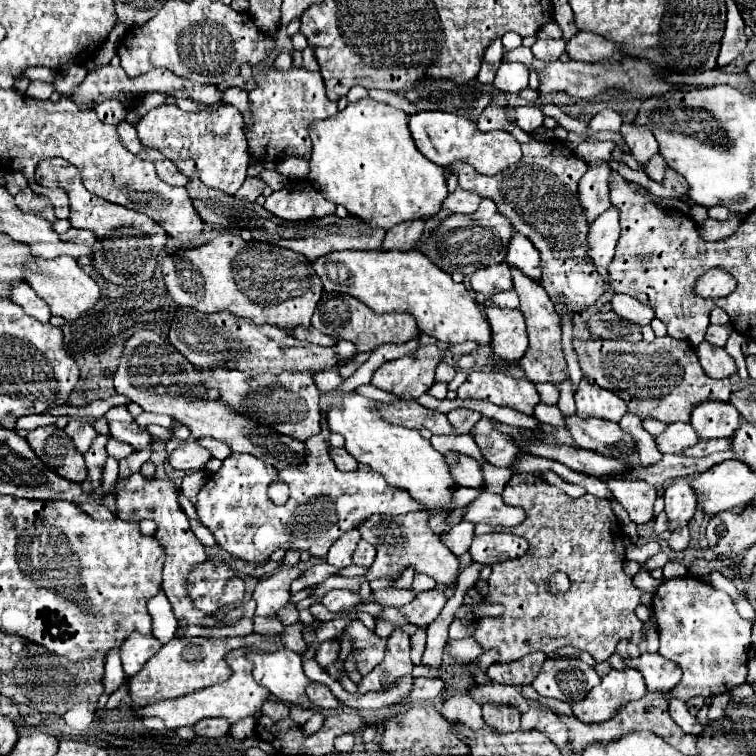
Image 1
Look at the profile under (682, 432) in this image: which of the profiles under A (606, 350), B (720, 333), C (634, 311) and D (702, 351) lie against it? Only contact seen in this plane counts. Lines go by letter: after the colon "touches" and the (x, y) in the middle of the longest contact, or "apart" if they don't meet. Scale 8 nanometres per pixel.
A: touches (679, 421)
B: apart
C: apart
D: apart

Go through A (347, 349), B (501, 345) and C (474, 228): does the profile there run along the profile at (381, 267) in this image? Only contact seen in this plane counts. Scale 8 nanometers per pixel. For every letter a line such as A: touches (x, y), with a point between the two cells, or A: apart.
A: apart
B: touches (488, 323)
C: touches (432, 261)

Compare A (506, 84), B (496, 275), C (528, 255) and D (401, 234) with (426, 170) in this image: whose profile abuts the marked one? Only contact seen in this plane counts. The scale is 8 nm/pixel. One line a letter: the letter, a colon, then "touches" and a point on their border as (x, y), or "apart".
A: apart
B: apart
C: apart
D: touches (405, 221)

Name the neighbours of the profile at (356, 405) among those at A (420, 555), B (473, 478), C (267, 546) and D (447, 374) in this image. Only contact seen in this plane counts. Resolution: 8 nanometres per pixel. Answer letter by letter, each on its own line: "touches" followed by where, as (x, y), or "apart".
A: touches (428, 522)
B: touches (452, 476)
C: touches (398, 488)
D: apart

